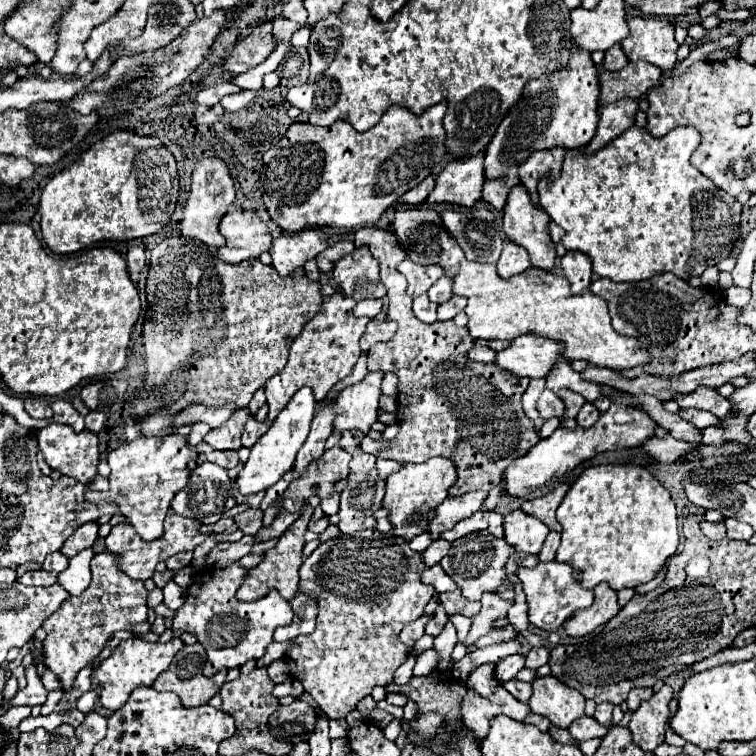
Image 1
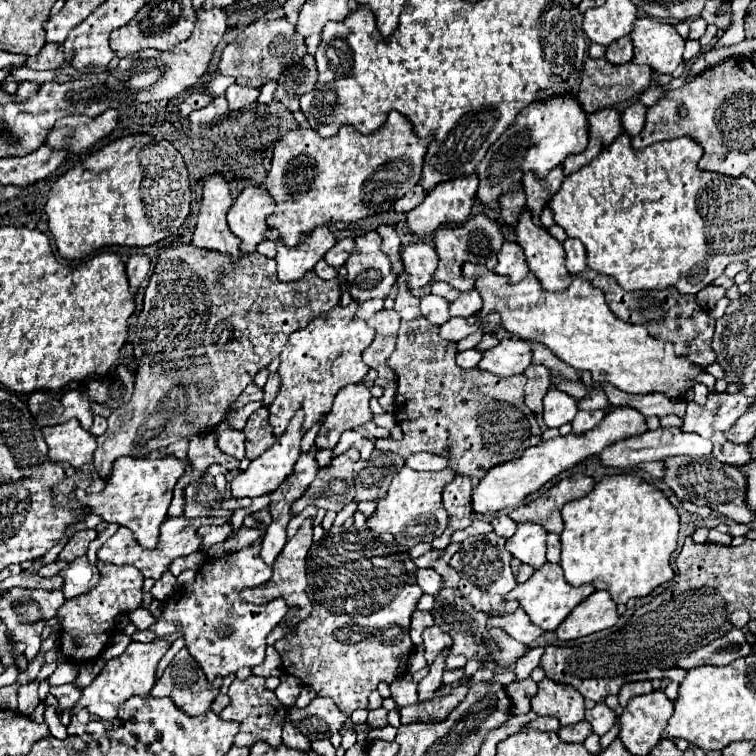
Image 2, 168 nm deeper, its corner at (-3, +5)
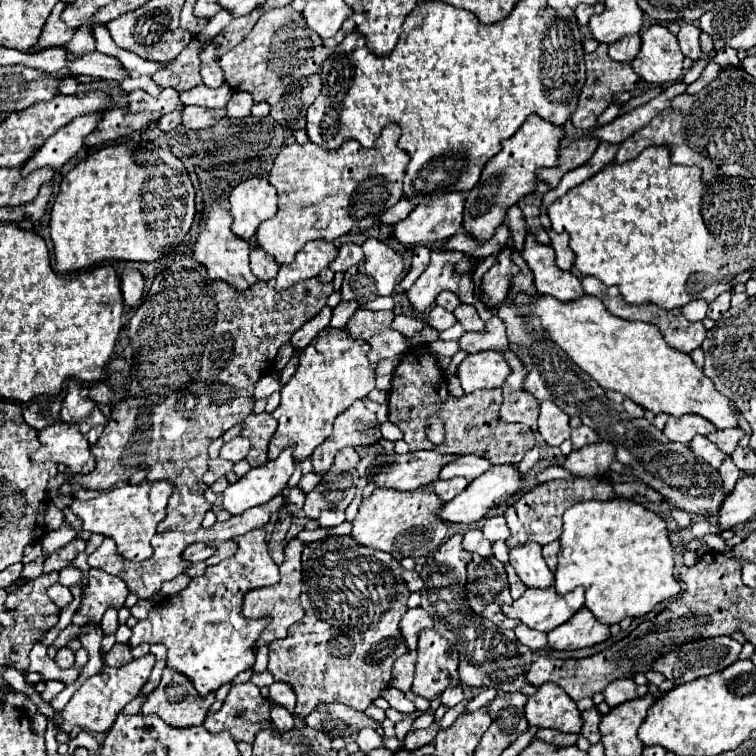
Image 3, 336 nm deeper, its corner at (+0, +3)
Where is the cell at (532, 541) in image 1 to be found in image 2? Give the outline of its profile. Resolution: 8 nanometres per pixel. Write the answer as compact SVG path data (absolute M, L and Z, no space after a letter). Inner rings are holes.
M520 522L516 534L506 540L506 550L520 562L540 568L546 562L546 536L546 528L532 522Z

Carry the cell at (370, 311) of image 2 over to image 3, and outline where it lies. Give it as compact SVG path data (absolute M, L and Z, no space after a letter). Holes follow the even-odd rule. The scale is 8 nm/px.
M355 300L351 302L339 302L333 308L333 316L331 316L331 328L343 328L347 324L347 320L359 310L359 304Z

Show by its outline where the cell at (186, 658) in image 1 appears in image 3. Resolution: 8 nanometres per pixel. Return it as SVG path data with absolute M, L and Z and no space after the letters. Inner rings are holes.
M165 668L159 688L147 696L141 714L157 714L173 728L189 728L201 726L207 710L209 702L195 694L189 678Z

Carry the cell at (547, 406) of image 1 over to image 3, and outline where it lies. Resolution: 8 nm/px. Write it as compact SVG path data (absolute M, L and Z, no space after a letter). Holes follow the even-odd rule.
M543 402L539 412L539 434L549 446L561 446L571 434L569 416L553 402Z

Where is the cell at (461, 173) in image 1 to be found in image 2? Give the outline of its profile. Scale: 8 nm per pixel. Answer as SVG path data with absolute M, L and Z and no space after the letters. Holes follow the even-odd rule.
M476 172L434 186L424 198L424 202L408 212L410 232L424 236L428 232L434 232L440 224L466 222L476 200L476 190Z

